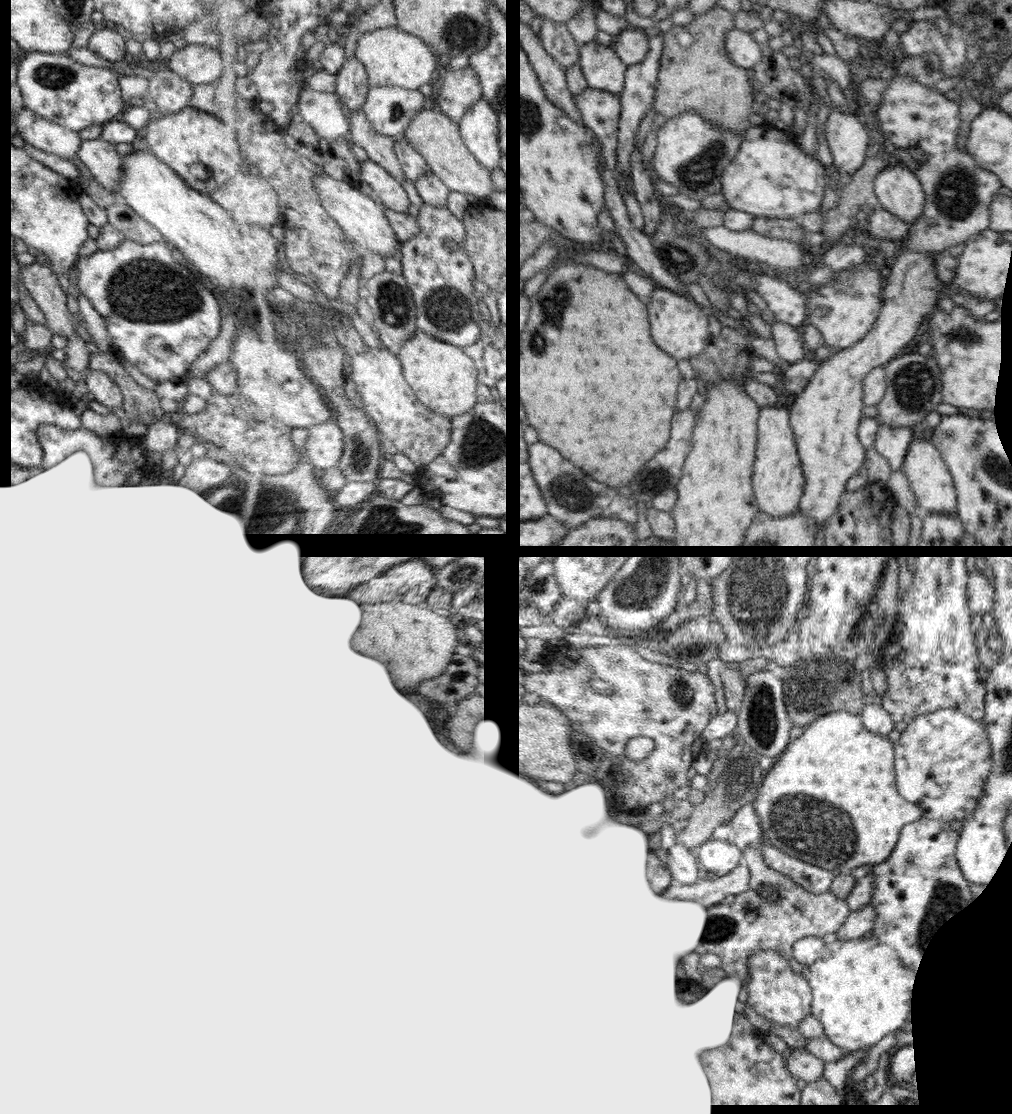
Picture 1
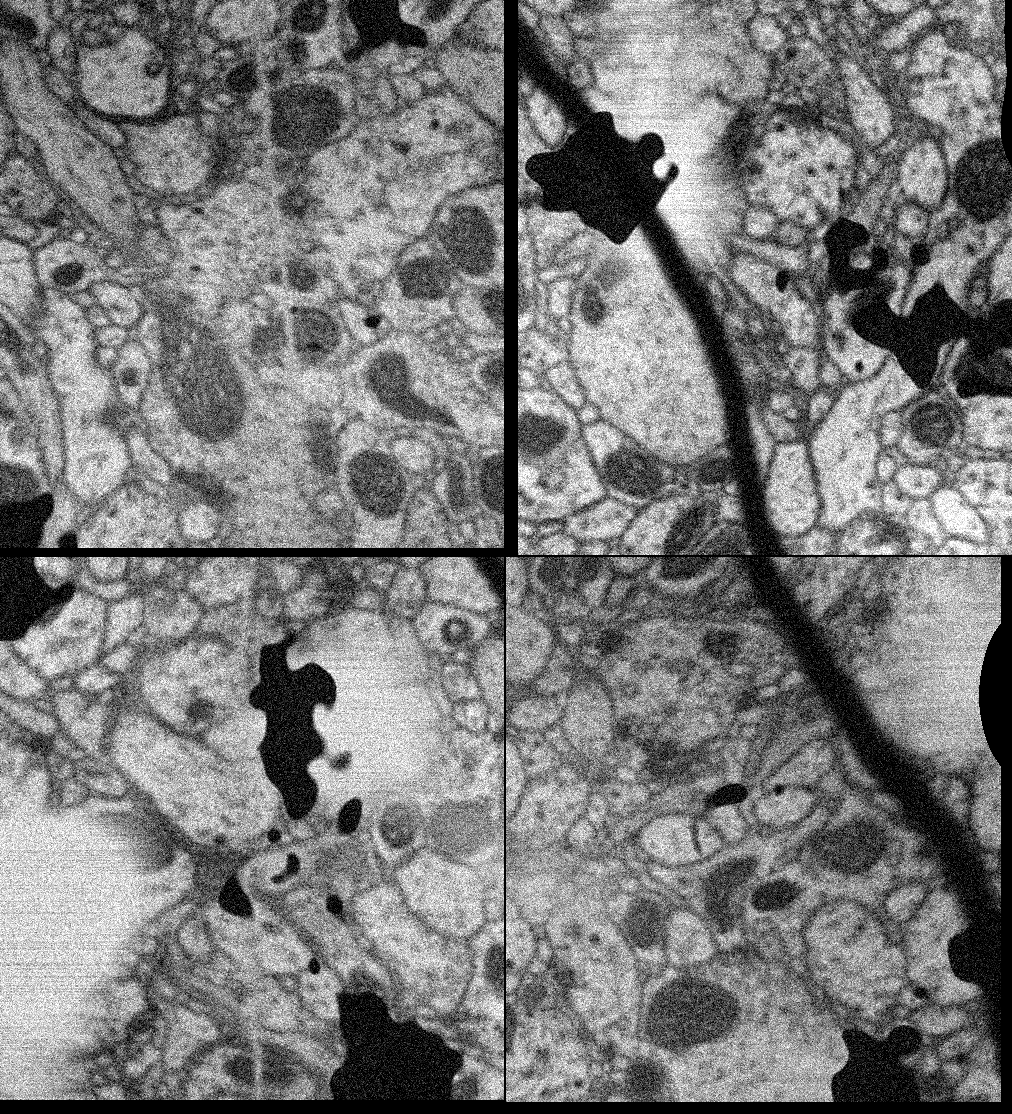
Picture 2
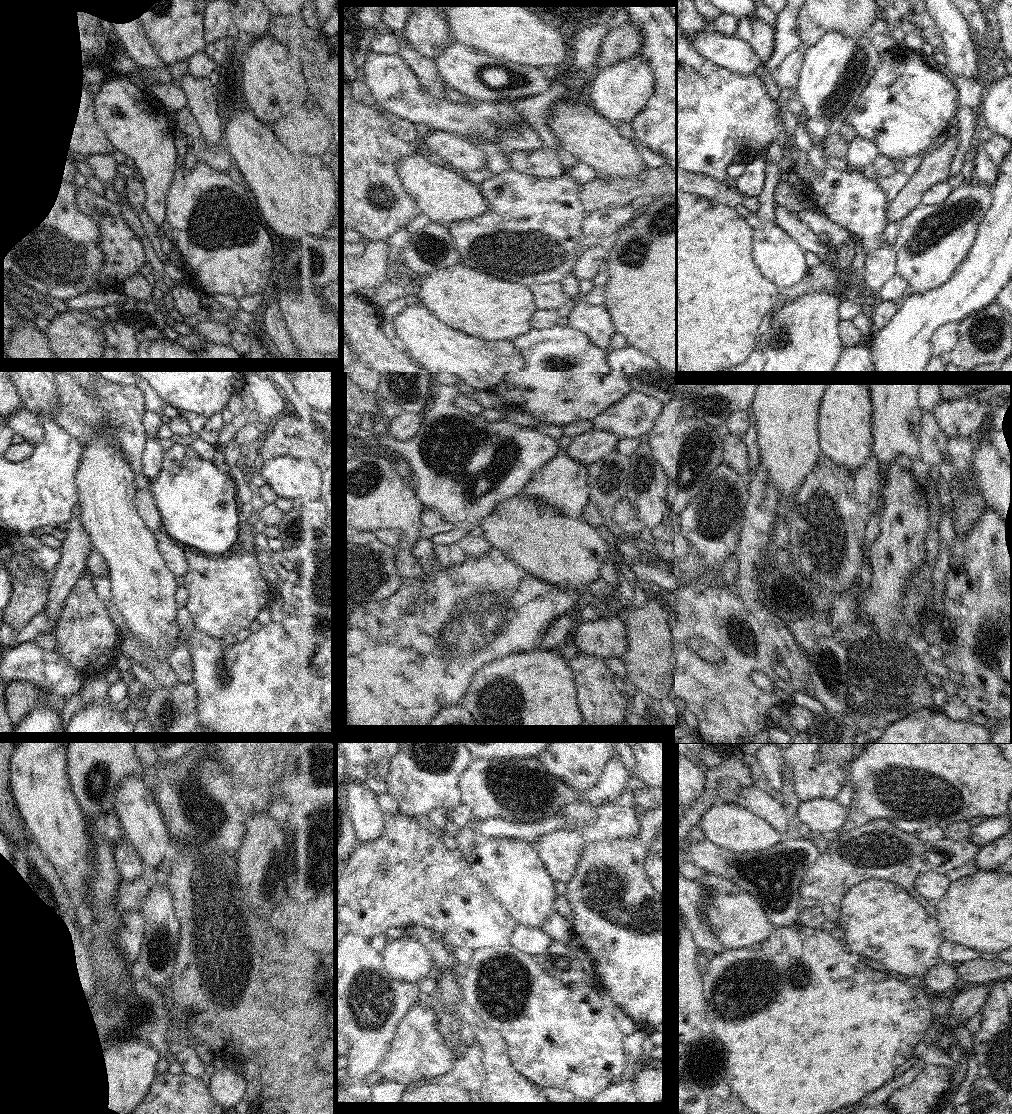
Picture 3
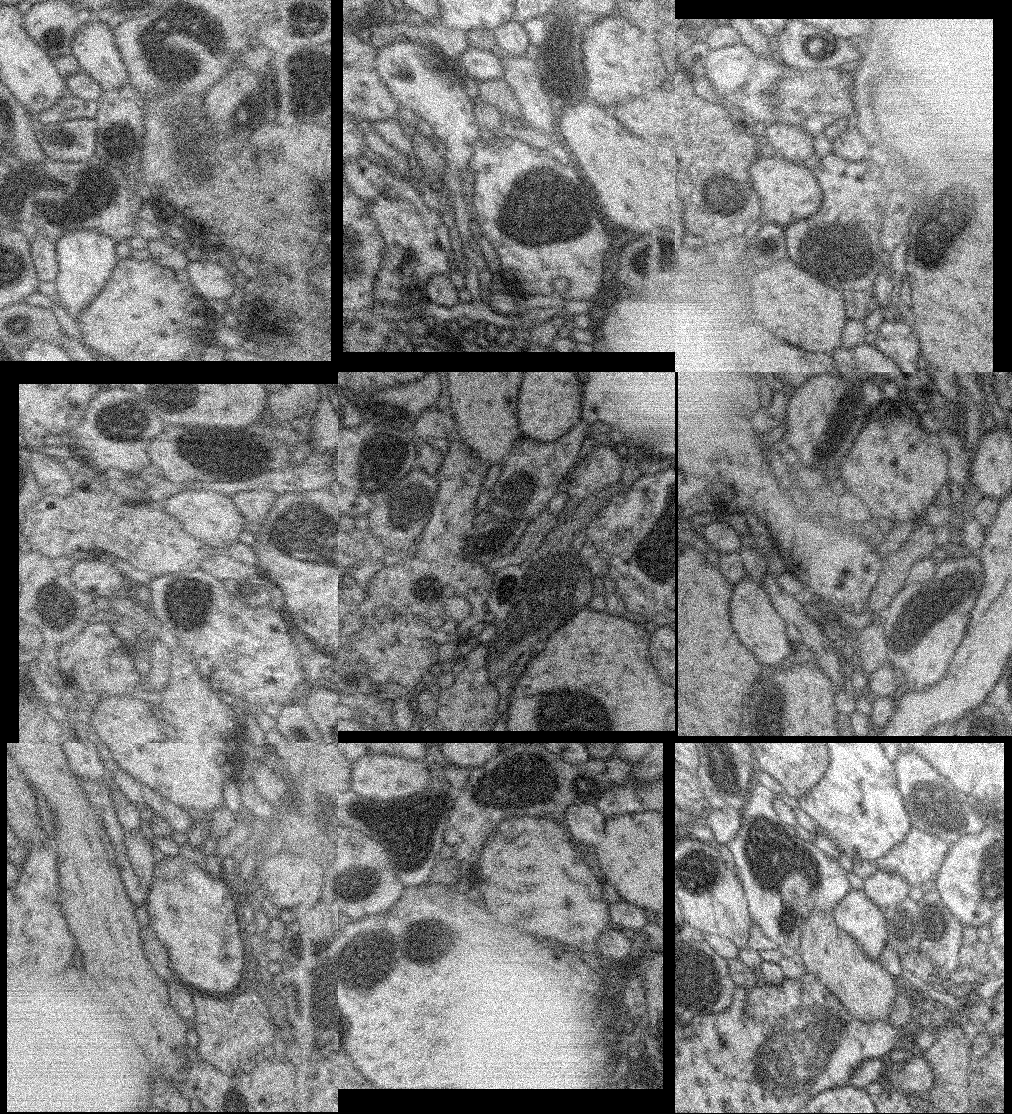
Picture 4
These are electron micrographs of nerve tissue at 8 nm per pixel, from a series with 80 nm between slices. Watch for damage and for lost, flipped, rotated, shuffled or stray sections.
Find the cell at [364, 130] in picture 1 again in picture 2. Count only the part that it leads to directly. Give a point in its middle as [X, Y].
[415, 658]

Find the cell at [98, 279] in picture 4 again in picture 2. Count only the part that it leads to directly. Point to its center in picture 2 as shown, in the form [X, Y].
[95, 461]

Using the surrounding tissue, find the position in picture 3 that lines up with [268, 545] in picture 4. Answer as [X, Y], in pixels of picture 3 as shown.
[574, 907]

